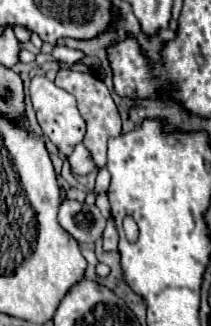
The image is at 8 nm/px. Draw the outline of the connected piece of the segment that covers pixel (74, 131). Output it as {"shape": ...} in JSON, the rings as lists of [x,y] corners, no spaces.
{"shape":[[[34,76],[32,82],[30,82],[30,100],[32,100],[32,106],[34,106],[34,112],[36,112],[36,118],[42,126],[42,132],[44,136],[56,144],[56,148],[64,154],[64,156],[70,156],[74,146],[82,142],[84,138],[84,130],[86,130],[86,124],[76,108],[76,100],[72,98],[72,94],[68,94],[66,90],[58,88],[52,80],[48,80],[46,76]]]}

